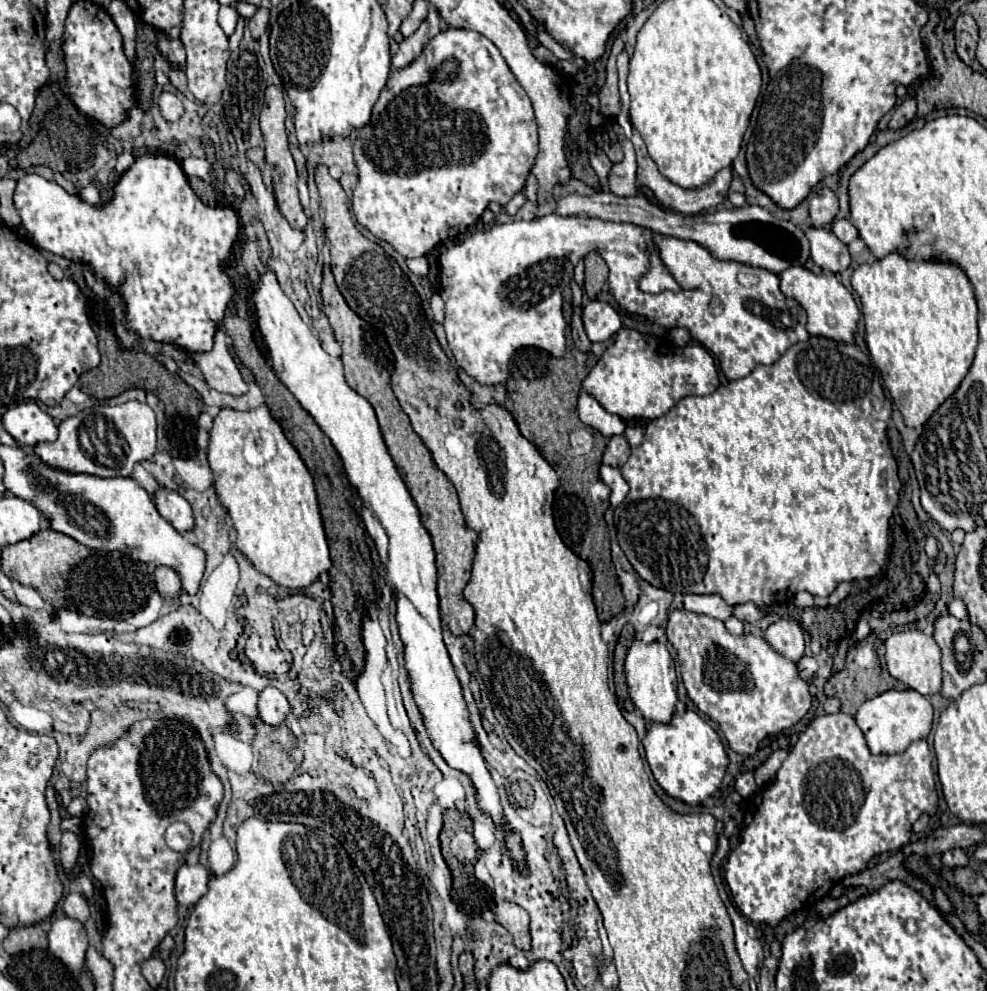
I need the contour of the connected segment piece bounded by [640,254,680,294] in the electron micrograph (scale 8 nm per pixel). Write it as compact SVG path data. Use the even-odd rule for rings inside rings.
M652 254L650 258L650 270L648 274L640 280L640 288L644 292L652 292L658 294L662 290L678 290L680 286L674 282L674 278L668 274L668 270L662 266L660 258L656 254Z

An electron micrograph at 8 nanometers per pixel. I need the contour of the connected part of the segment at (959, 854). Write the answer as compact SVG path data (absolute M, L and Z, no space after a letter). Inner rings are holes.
M952 848L952 850L946 850L942 854L942 866L944 868L960 868L960 866L968 866L968 858L964 854L962 848Z

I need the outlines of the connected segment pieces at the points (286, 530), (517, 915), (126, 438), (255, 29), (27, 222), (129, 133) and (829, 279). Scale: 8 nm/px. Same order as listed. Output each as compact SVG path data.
M264 404L248 412L234 408L220 410L210 430L208 464L214 474L216 494L228 510L228 516L238 532L236 548L254 564L258 572L266 574L280 586L306 588L332 566L312 476L304 466L300 454L286 440L280 424L270 416L270 410Z
M496 902L494 908L494 918L514 936L514 942L518 948L522 950L530 950L530 934L528 934L528 926L530 926L530 918L528 914L510 902Z
M130 400L128 404L108 406L100 404L94 410L82 410L76 416L66 418L58 426L58 438L54 442L40 442L34 446L34 452L52 468L68 470L68 472L82 472L82 474L94 474L102 478L114 478L114 476L130 476L132 466L140 460L152 458L156 452L156 418L154 410L148 404Z
M260 8L260 10L248 20L248 30L252 32L254 38L260 38L260 36L266 32L268 20L270 20L270 10L268 10L268 8Z
M140 156L136 158L136 162L128 168L128 172L124 172L124 176L120 178L120 182L114 188L114 198L104 204L104 206L90 206L86 204L80 196L72 196L68 194L62 186L58 186L56 182L50 182L38 174L26 174L16 182L16 190L14 190L14 208L18 210L20 218L22 218L22 226L28 230L28 234L32 236L32 240L36 242L38 248L54 252L58 256L64 256L72 262L88 262L92 264L96 276L100 276L102 280L106 280L112 288L116 288L122 298L126 300L128 306L128 326L132 330L136 330L142 338L152 338L156 342L172 342L182 350L190 350L190 352L206 352L212 348L212 340L214 340L214 332L218 330L226 306L232 300L232 284L224 272L224 260L230 256L230 248L234 244L234 240L238 238L238 230L240 230L240 222L238 222L238 214L234 210L228 208L210 208L206 204L202 204L202 200L194 194L194 190L190 188L180 164L174 158L168 156Z
M138 106L132 108L132 112L126 118L126 122L120 124L120 126L116 126L116 128L112 128L110 134L114 138L118 138L118 140L134 140L142 132L142 116L144 114L142 114L142 110Z
M792 266L780 274L780 288L786 296L798 300L802 308L808 312L808 332L814 336L824 336L830 340L840 340L844 344L854 344L854 336L858 330L860 312L852 298L852 294L840 284L836 276L816 276L802 266Z

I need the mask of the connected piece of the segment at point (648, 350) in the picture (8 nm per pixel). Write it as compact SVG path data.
M622 328L606 348L598 364L582 380L582 390L596 398L610 414L626 422L654 420L664 416L684 396L706 396L718 388L714 358L700 344L684 348L666 344L654 336Z

